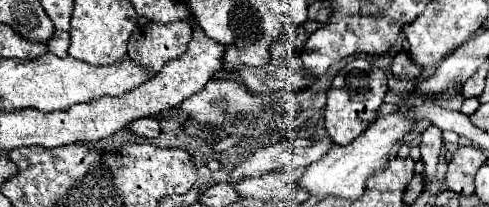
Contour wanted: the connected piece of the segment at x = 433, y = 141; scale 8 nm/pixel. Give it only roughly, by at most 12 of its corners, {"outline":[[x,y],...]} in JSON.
{"outline":[[428,126],[420,144],[424,186],[434,180],[442,130]]}

